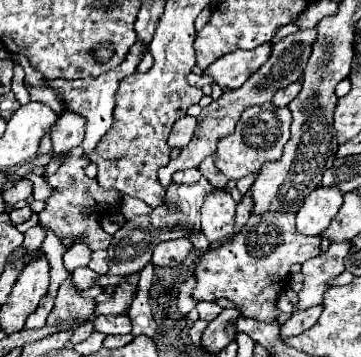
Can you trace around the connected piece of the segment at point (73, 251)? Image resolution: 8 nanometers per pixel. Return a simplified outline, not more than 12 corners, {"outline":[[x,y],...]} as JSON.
{"outline":[[75,243],[65,253],[65,267],[73,273],[91,259],[85,243]]}

